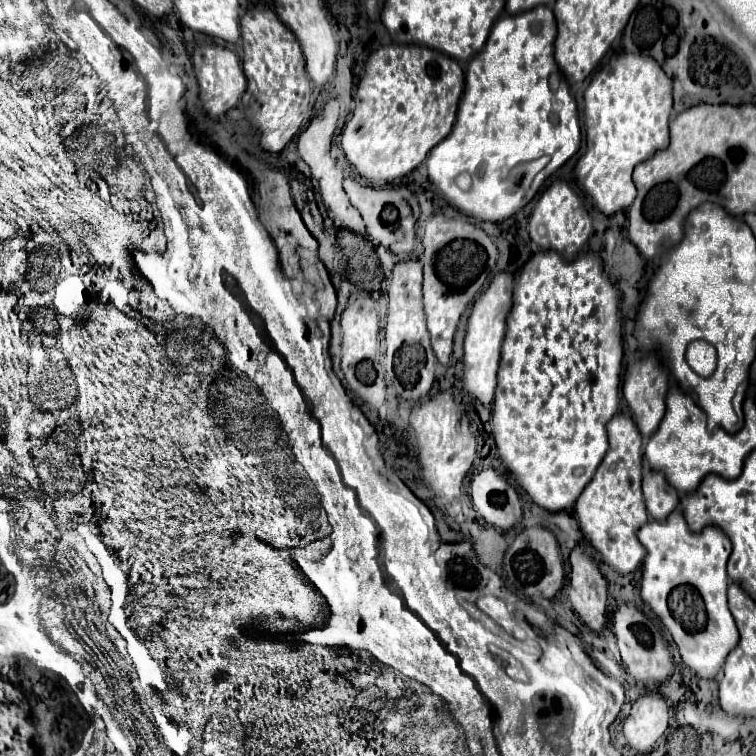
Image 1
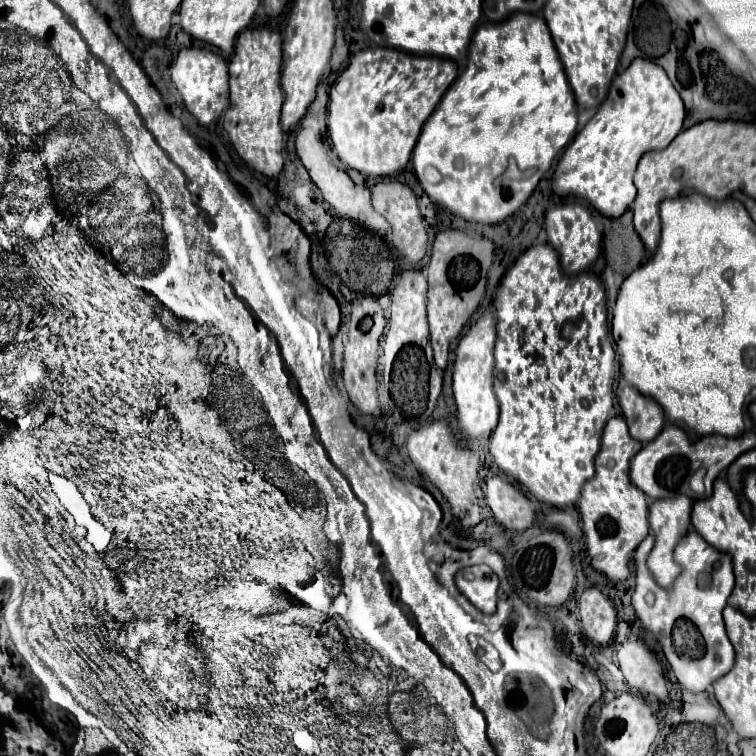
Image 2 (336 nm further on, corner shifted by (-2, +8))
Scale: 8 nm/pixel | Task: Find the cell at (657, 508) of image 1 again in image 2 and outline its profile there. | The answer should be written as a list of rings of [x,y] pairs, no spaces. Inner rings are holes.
[[[674,496],[674,498],[662,498],[662,500],[654,500],[650,504],[650,516],[648,516],[648,524],[654,532],[654,548],[646,560],[646,566],[652,574],[652,578],[656,580],[656,584],[668,588],[672,586],[672,582],[680,576],[680,566],[674,562],[674,548],[678,544],[680,538],[684,538],[688,534],[690,528],[690,510],[692,510],[692,500],[688,496]]]

